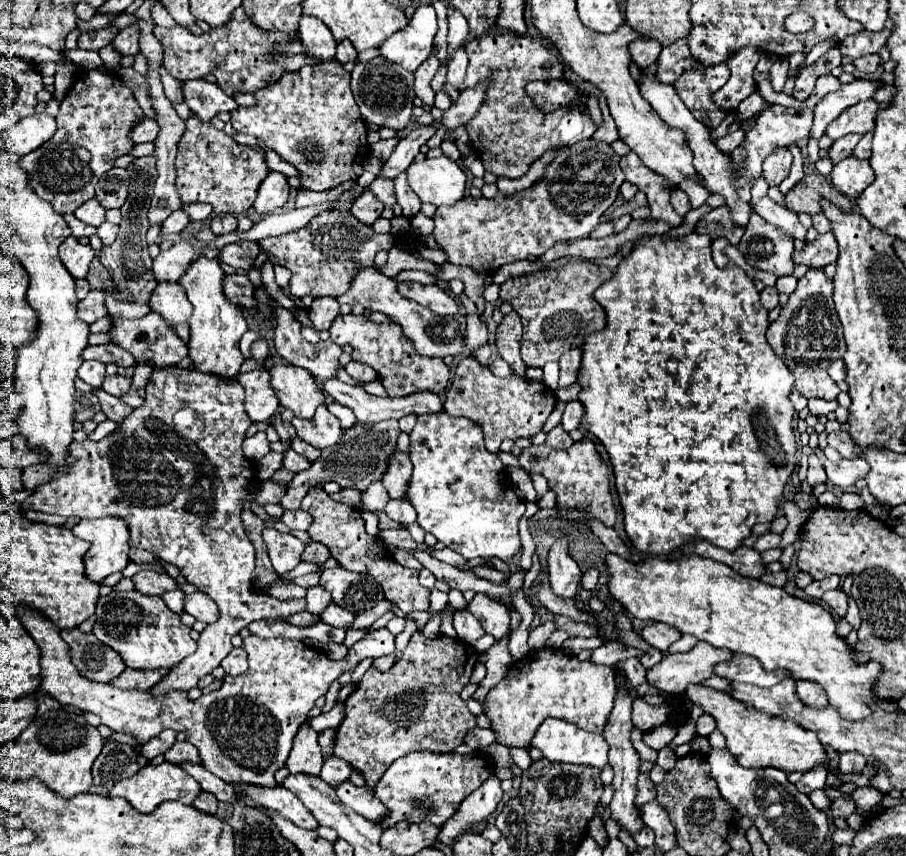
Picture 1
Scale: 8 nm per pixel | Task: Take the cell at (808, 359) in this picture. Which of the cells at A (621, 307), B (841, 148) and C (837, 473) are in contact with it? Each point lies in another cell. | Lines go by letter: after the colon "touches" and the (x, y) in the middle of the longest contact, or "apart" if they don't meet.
A: touches (779, 356)
B: apart
C: apart

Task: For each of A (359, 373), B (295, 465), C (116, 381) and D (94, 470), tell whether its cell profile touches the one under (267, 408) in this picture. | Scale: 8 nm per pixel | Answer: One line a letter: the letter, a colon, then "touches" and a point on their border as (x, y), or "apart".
A: apart
B: apart
C: apart
D: touches (244, 400)

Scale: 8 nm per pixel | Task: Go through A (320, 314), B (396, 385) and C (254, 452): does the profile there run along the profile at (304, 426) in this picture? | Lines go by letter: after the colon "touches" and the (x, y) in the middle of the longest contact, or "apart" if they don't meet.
A: apart
B: apart
C: apart

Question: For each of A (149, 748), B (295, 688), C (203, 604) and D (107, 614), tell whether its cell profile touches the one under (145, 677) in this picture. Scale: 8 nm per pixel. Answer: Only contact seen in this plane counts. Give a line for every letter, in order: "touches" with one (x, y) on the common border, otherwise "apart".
A: apart
B: touches (128, 689)
C: apart
D: touches (146, 669)

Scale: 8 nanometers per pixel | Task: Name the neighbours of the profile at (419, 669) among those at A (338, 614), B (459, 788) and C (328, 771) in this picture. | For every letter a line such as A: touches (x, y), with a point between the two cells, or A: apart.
A: apart
B: touches (409, 754)
C: touches (343, 761)

